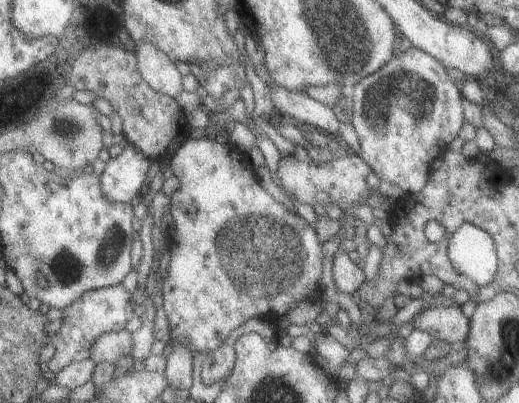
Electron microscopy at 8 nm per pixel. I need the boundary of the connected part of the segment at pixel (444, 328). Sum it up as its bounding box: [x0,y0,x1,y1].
[410,305,470,347]

